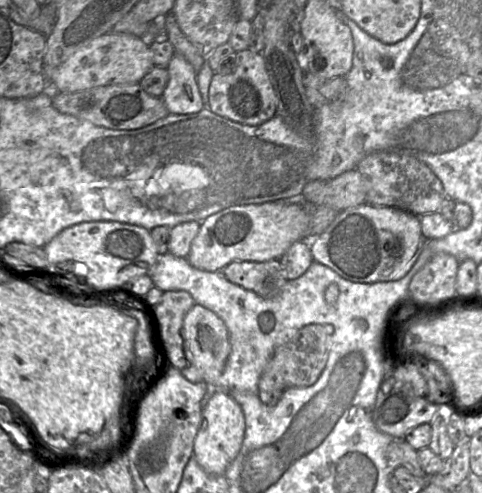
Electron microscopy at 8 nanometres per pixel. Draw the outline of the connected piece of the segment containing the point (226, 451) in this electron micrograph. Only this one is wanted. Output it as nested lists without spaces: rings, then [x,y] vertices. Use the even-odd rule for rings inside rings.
[[[213,390],[213,395],[202,410],[193,456],[199,465],[210,474],[220,475],[238,455],[246,430],[245,417],[239,403],[228,390]]]

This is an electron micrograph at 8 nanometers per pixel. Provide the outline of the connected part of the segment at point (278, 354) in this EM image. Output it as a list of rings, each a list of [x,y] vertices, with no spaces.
[[[310,324],[301,328],[292,339],[278,347],[260,376],[258,382],[260,400],[265,405],[273,407],[288,388],[315,384],[326,366],[332,334],[331,325]]]

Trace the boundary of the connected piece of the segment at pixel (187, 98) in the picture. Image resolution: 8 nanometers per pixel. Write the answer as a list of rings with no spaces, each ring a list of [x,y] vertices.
[[[175,53],[167,70],[169,80],[161,96],[171,114],[193,114],[204,108],[198,85],[197,72],[180,54]]]

